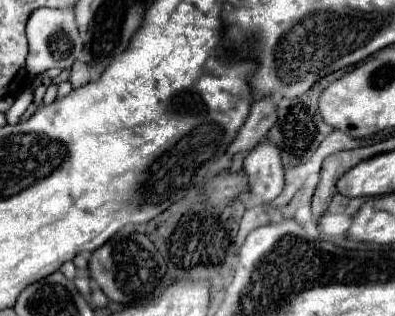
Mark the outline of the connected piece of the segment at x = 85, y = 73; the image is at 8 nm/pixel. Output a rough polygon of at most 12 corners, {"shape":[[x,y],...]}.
{"shape":[[77,61],[71,67],[69,83],[79,89],[91,81],[87,65]]}

